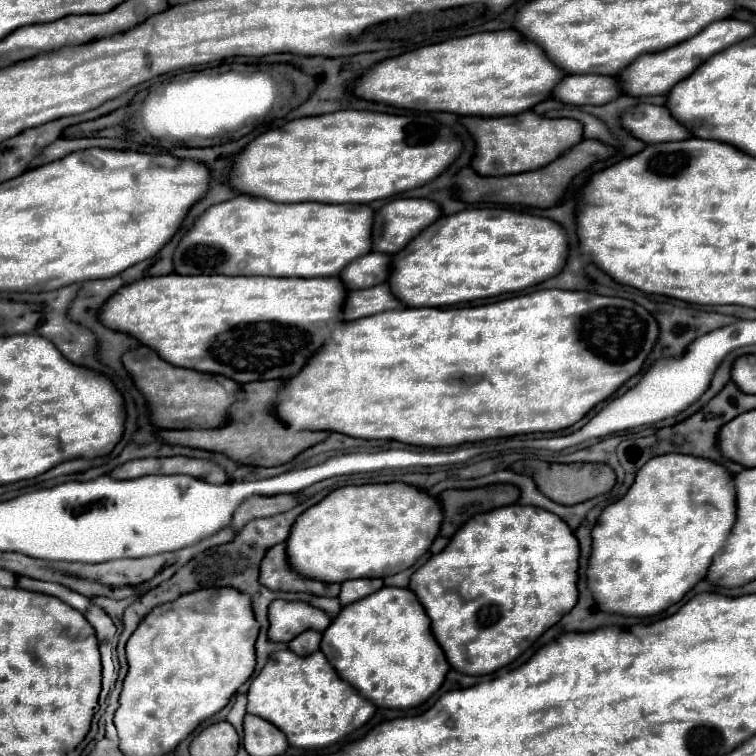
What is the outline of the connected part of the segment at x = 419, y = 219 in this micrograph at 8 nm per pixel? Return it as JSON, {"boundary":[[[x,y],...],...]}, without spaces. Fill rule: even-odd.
{"boundary":[[[395,199],[375,215],[375,251],[397,253],[443,215],[431,199]],[[377,225],[381,231],[377,237]]]}

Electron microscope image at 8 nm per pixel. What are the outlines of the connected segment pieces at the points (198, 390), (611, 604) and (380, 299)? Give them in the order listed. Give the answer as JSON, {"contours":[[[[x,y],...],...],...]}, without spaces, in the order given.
{"contours":[[[[137,347],[133,351],[127,351],[123,355],[123,363],[125,363],[127,371],[131,373],[133,381],[137,383],[137,389],[149,401],[153,425],[157,425],[161,429],[213,429],[213,427],[221,427],[227,423],[229,413],[231,413],[231,407],[227,407],[227,395],[235,395],[241,391],[241,385],[229,377],[213,375],[213,373],[201,373],[195,369],[171,365],[165,359],[161,359],[159,353],[153,351],[151,347]]],[[[679,453],[659,455],[659,457],[649,459],[637,471],[637,477],[635,477],[633,485],[629,487],[629,491],[625,493],[625,497],[607,505],[601,511],[601,515],[591,531],[593,543],[591,543],[591,555],[589,555],[589,565],[587,565],[587,587],[589,587],[589,593],[591,593],[597,609],[603,613],[615,613],[615,615],[623,615],[623,617],[653,617],[653,615],[663,613],[671,605],[679,603],[683,599],[683,595],[705,577],[715,553],[723,547],[723,543],[731,531],[731,525],[735,523],[735,499],[733,497],[735,495],[733,495],[733,487],[731,487],[731,477],[721,465],[715,465],[707,459],[699,459],[699,457],[691,457],[691,455],[679,455]]],[[[383,283],[379,287],[369,287],[369,289],[359,289],[351,291],[347,297],[347,321],[353,319],[363,319],[369,315],[377,315],[383,311],[395,311],[407,307],[401,303],[393,293],[389,283]]]]}

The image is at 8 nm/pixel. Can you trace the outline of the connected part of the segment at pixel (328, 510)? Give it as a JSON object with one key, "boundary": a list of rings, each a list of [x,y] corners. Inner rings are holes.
{"boundary":[[[405,483],[341,487],[297,517],[287,537],[287,561],[297,575],[323,583],[343,583],[359,577],[389,577],[411,567],[425,551],[429,551],[441,519],[435,497]]]}

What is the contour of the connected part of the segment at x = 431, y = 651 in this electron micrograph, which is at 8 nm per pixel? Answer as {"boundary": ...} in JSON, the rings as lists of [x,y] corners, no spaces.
{"boundary":[[[383,587],[375,595],[343,607],[341,613],[323,631],[321,651],[343,681],[347,681],[373,705],[385,709],[405,709],[427,701],[441,687],[445,673],[449,671],[449,663],[431,635],[429,617],[425,615],[421,603],[409,589],[399,587]]]}

